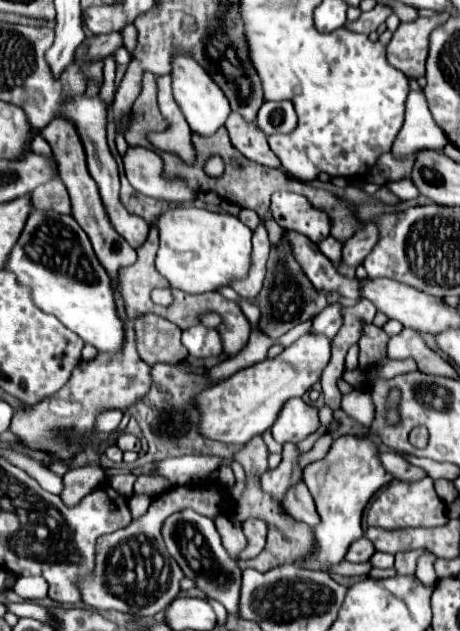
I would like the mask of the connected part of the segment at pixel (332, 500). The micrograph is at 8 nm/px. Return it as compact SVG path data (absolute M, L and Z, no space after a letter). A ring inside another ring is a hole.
M344 434L338 436L328 454L306 466L304 470L304 482L316 502L316 510L322 518L322 522L314 528L318 550L316 554L308 556L306 560L298 562L304 568L314 568L320 572L326 572L326 566L338 564L344 560L346 550L352 542L356 542L362 532L362 512L368 504L368 500L374 496L376 490L380 490L384 484L392 482L394 476L388 474L378 462L378 446L374 440L366 434Z

